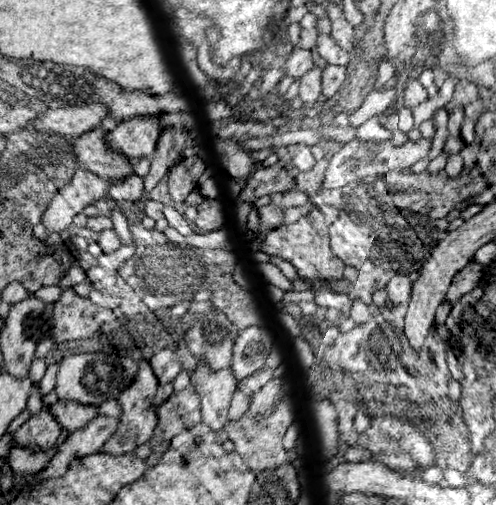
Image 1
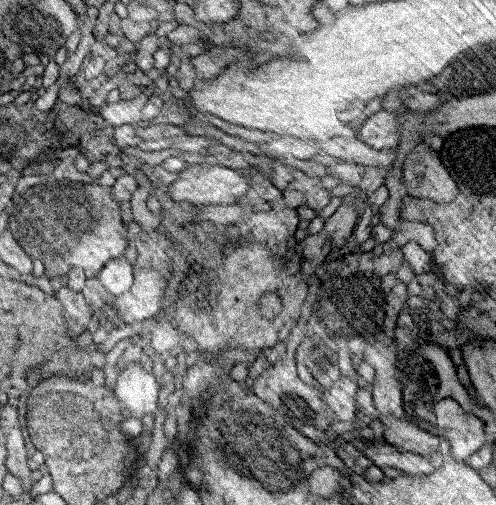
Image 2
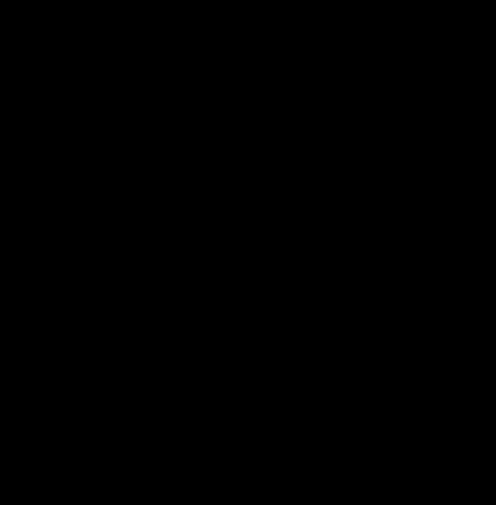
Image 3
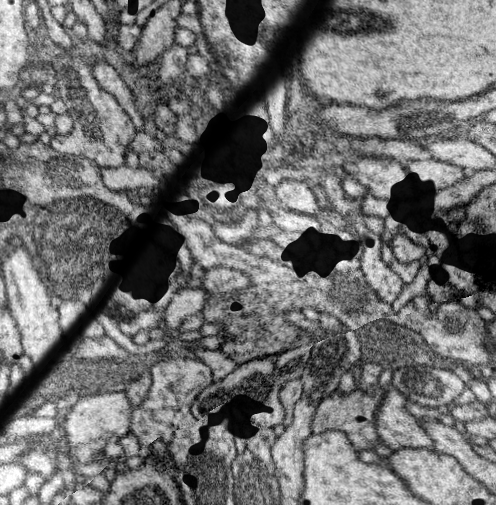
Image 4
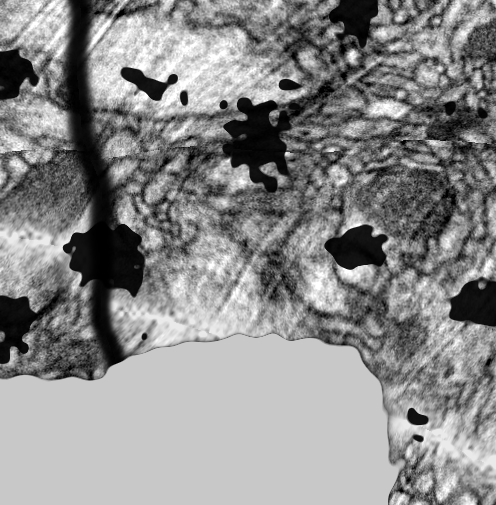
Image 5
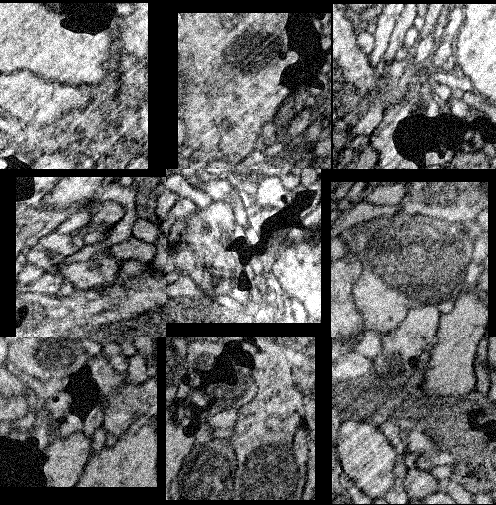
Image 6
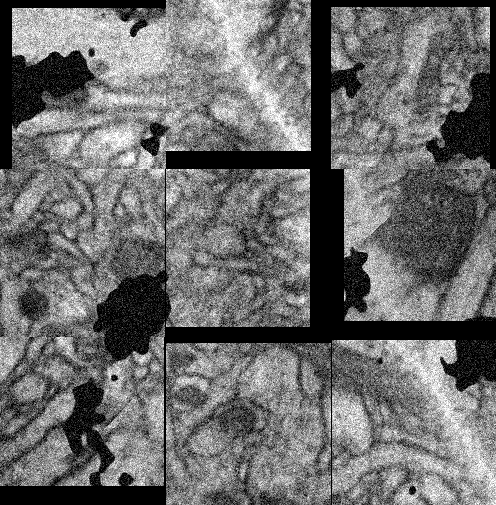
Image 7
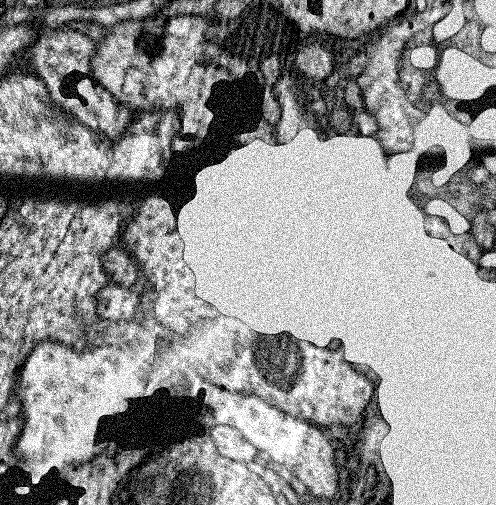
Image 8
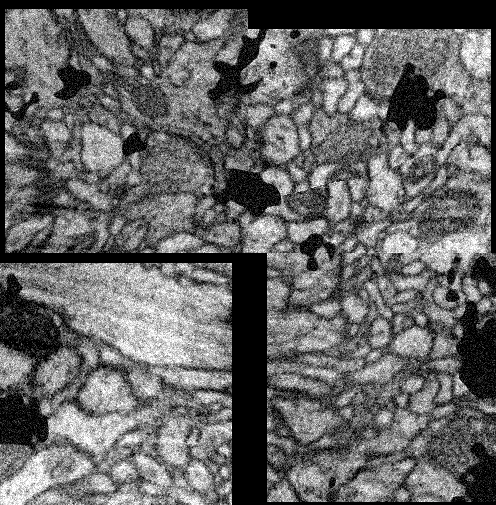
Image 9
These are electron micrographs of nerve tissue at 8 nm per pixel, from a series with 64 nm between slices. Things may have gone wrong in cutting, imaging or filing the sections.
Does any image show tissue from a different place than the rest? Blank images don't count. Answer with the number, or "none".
8

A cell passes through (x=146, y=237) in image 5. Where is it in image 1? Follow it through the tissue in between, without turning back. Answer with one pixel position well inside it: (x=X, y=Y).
(x=210, y=215)

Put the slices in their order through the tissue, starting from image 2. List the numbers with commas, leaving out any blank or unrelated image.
2, 5, 9, 1, 7, 4, 6

